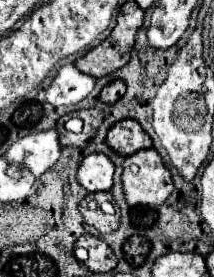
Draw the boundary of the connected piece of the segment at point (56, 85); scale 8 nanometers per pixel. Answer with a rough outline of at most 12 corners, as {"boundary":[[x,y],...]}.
{"boundary":[[73,64],[57,70],[47,88],[51,106],[73,106],[95,86],[95,78]]}

